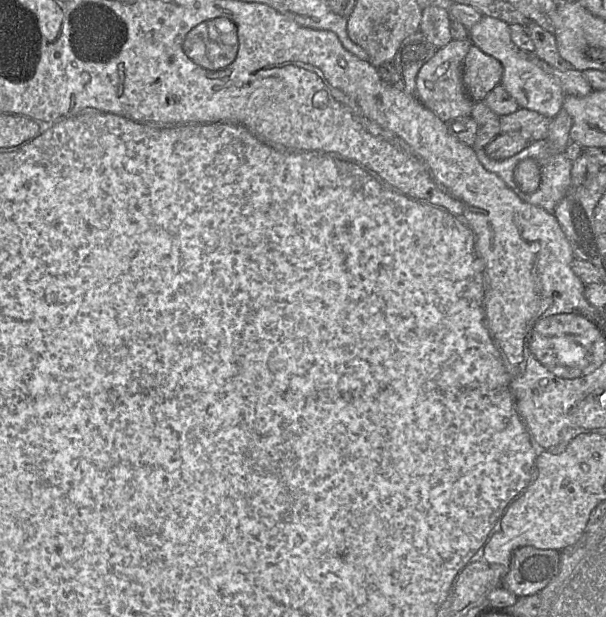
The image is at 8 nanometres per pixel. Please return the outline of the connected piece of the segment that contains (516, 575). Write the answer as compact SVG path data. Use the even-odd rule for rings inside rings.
M525 546L514 551L502 585L517 597L539 592L555 577L560 565L560 552Z

